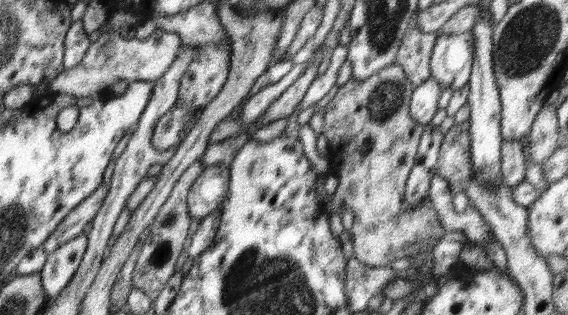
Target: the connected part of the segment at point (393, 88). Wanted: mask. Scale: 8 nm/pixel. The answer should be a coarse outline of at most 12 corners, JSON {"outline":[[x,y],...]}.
{"outline":[[400,64],[350,79],[324,108],[346,148],[337,213],[370,267],[432,252],[427,194],[404,202],[422,127]]}

